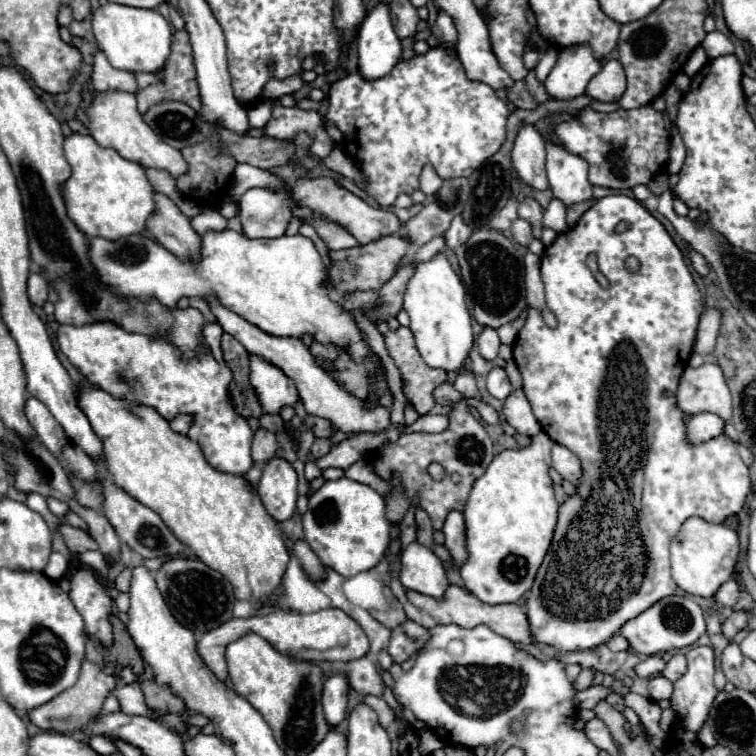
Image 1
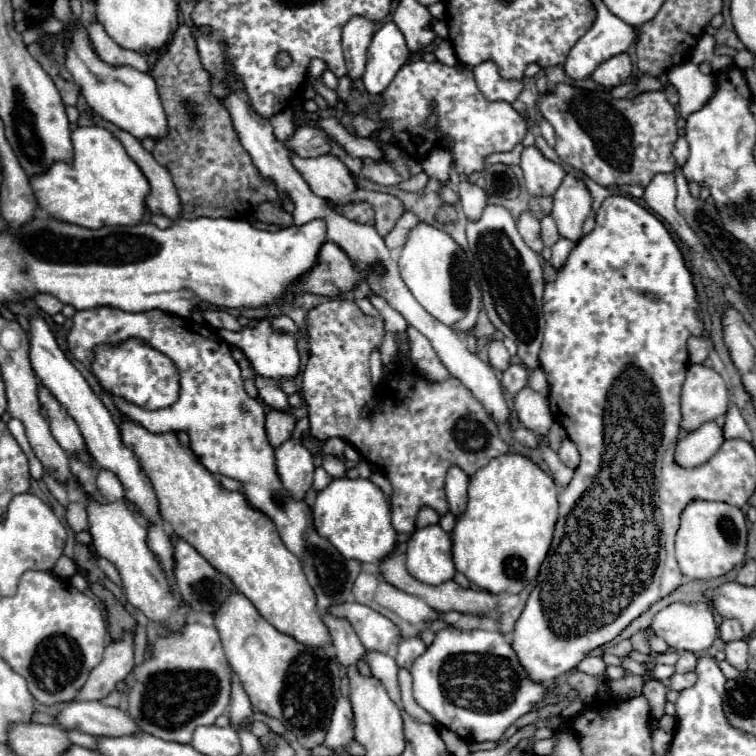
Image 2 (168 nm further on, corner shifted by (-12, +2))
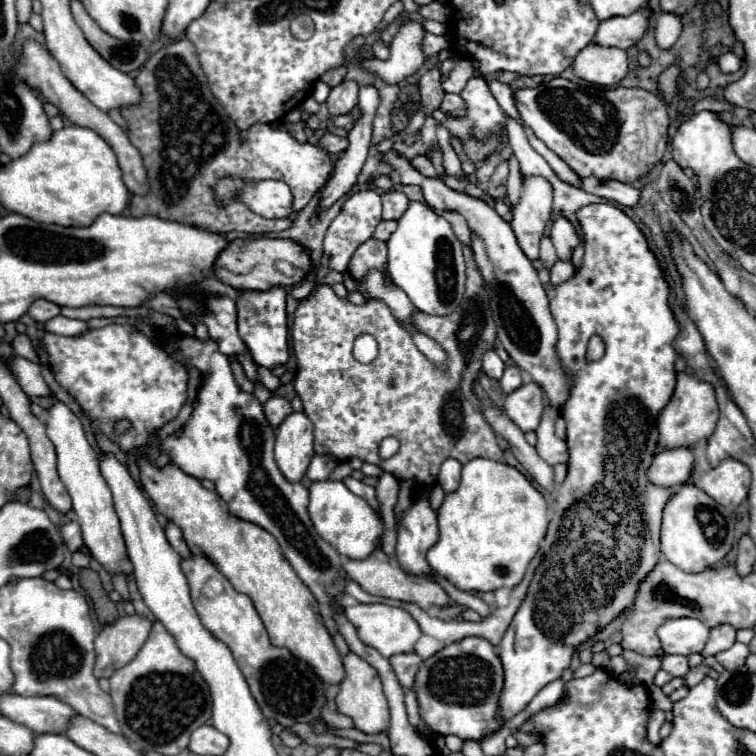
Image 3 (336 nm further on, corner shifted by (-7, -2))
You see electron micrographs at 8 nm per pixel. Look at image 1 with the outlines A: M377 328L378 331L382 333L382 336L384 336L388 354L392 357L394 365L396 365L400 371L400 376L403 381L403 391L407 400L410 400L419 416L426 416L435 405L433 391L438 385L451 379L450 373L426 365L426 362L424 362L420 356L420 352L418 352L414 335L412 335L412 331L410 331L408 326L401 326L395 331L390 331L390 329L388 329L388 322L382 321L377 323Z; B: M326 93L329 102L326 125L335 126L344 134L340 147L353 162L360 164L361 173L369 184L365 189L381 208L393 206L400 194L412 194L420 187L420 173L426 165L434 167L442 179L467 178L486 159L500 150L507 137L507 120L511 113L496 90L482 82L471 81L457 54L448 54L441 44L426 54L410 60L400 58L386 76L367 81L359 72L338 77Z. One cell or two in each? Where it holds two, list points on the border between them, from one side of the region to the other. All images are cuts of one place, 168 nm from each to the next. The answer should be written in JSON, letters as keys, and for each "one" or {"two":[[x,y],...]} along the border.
{"A":"one","B":"one"}

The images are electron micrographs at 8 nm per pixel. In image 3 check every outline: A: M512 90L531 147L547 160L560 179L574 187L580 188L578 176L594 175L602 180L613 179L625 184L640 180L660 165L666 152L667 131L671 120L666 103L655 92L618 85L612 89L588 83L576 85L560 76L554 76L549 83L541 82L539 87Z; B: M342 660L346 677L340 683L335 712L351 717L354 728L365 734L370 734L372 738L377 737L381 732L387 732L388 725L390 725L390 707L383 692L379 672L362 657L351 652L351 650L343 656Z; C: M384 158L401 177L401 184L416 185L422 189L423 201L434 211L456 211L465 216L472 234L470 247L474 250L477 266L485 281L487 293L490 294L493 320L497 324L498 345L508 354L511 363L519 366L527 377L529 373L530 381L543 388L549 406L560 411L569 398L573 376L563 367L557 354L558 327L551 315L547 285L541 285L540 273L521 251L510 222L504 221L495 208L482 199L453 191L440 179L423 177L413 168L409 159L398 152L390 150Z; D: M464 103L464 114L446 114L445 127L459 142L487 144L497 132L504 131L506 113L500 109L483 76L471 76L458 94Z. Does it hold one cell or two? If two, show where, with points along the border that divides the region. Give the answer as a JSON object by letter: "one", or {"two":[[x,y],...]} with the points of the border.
{"A":{"two":[[524,126],[551,149],[578,175]]},"B":"one","C":"one","D":"one"}

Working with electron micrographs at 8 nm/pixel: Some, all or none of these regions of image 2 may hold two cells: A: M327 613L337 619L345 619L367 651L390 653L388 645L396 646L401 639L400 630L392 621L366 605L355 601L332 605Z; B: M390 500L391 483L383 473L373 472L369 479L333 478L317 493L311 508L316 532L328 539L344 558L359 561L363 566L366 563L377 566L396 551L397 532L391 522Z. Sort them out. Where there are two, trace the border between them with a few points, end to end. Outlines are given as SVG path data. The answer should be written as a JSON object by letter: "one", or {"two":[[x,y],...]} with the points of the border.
{"A":"one","B":{"two":[[369,477],[380,489],[389,501]]}}

